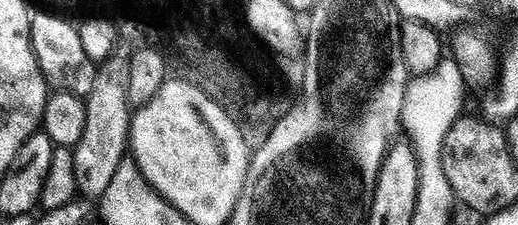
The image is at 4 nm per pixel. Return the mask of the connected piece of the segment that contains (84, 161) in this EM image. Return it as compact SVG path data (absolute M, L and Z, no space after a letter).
M111 59L97 70L92 91L84 98L84 135L73 151L79 194L90 201L97 202L108 191L108 187L112 187L112 179L116 179L120 163L128 157L132 109L125 96L125 85L124 65L118 59Z

